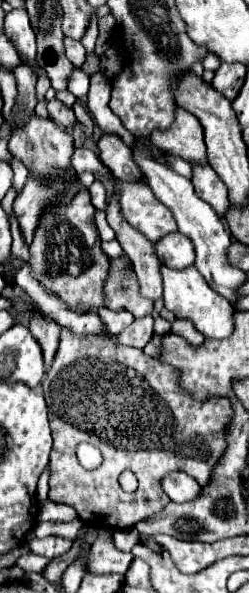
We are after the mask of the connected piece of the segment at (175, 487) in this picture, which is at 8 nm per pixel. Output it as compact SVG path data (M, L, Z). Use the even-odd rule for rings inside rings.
M173 471L171 475L165 475L161 479L161 489L167 493L167 497L173 503L185 503L195 499L195 495L199 493L199 487L201 485L183 471Z

